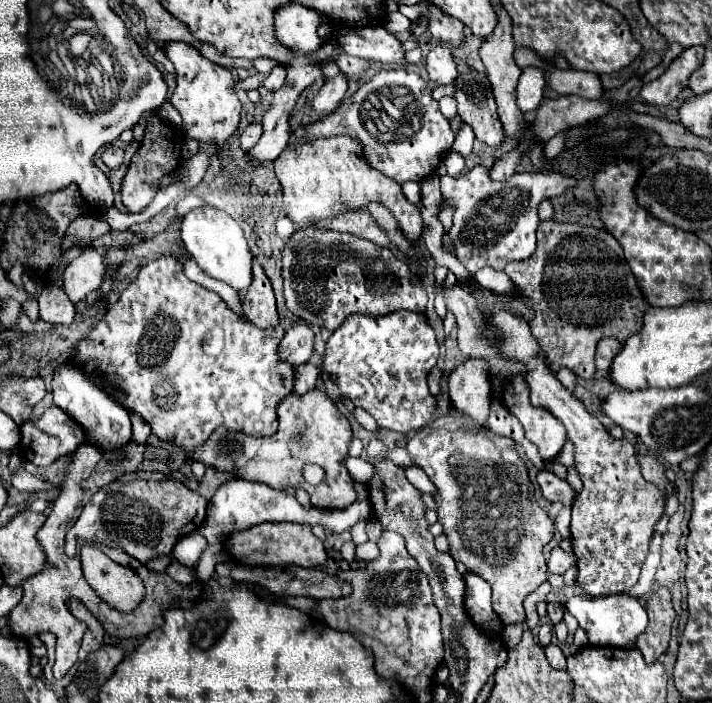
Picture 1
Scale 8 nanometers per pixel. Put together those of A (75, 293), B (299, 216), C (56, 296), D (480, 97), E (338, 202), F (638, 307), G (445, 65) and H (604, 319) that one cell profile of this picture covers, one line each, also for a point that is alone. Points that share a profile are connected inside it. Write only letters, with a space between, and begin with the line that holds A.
A
B E
C
D
F H
G

